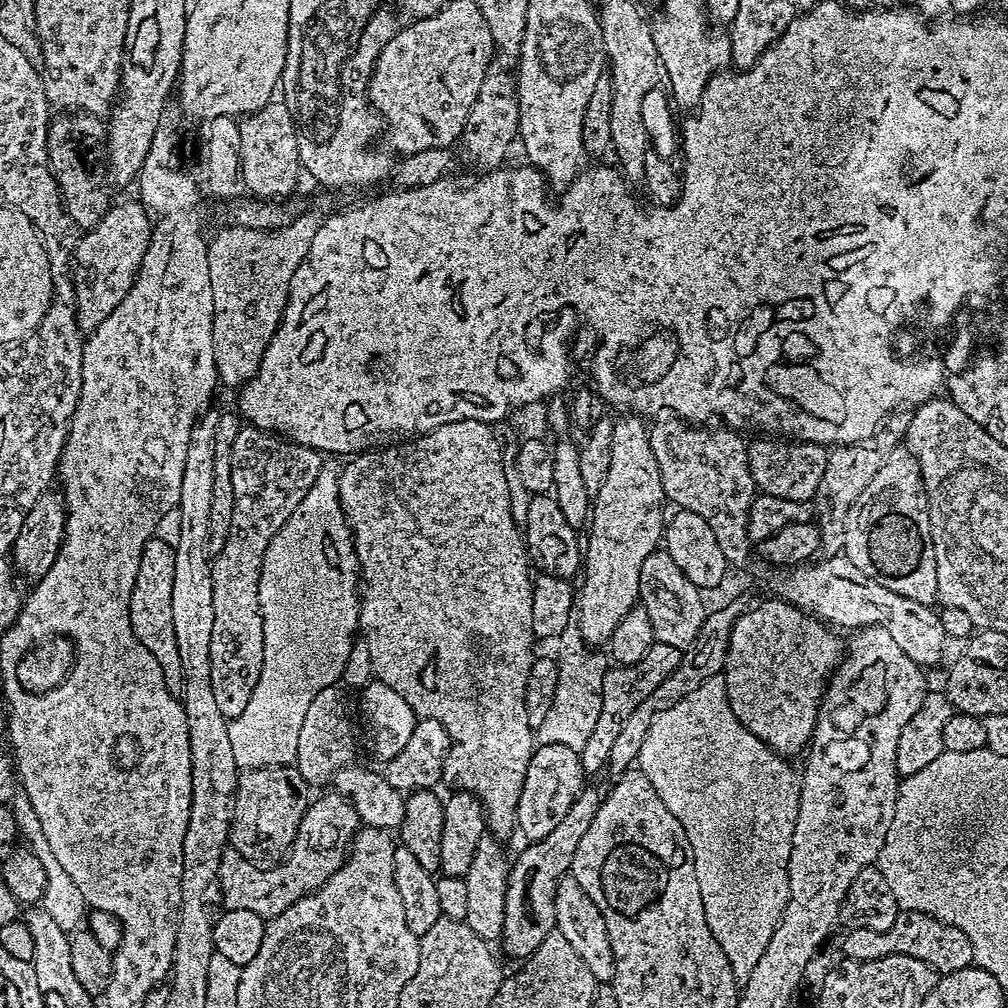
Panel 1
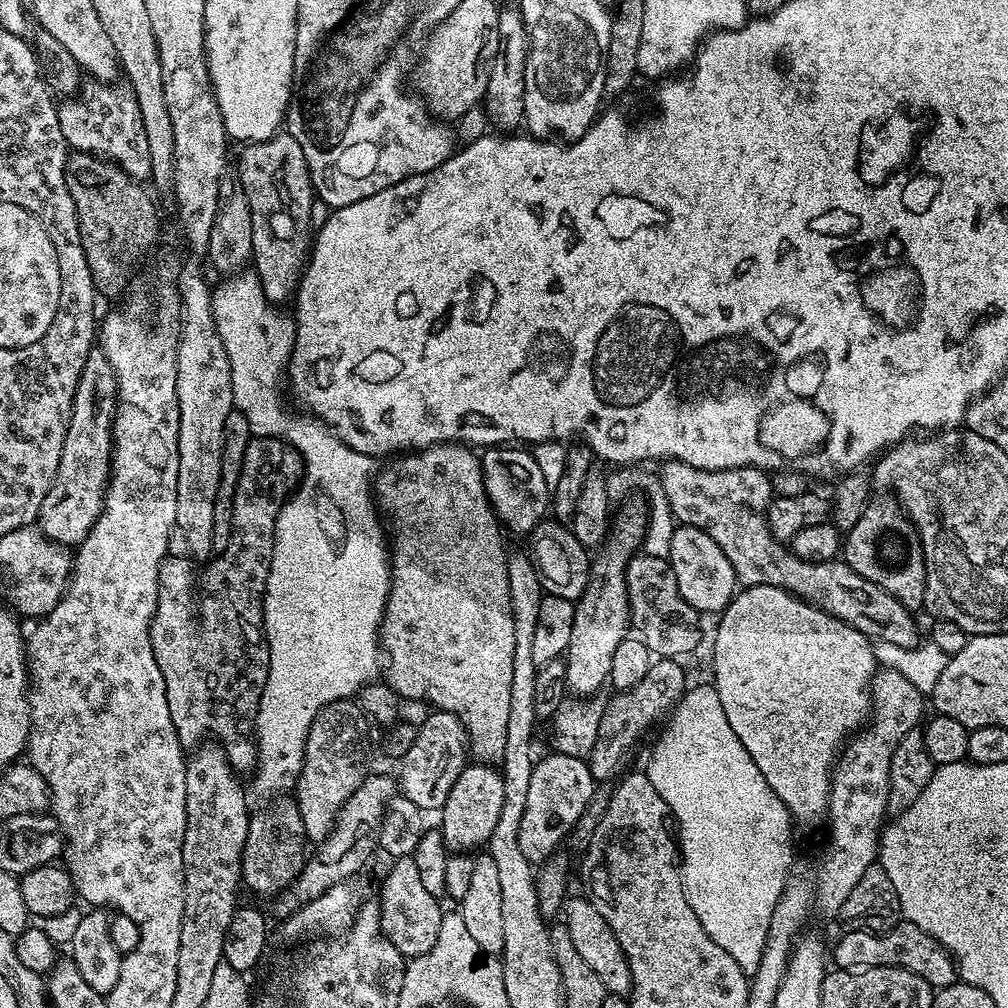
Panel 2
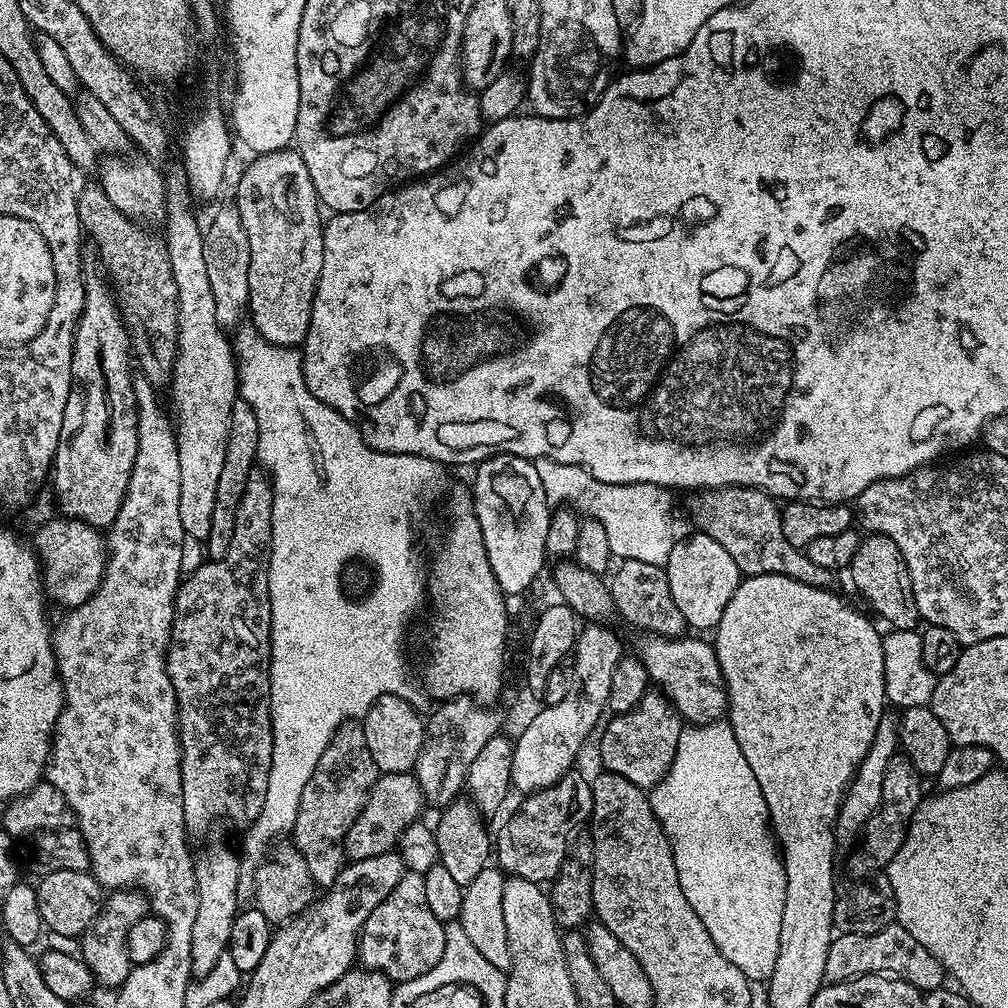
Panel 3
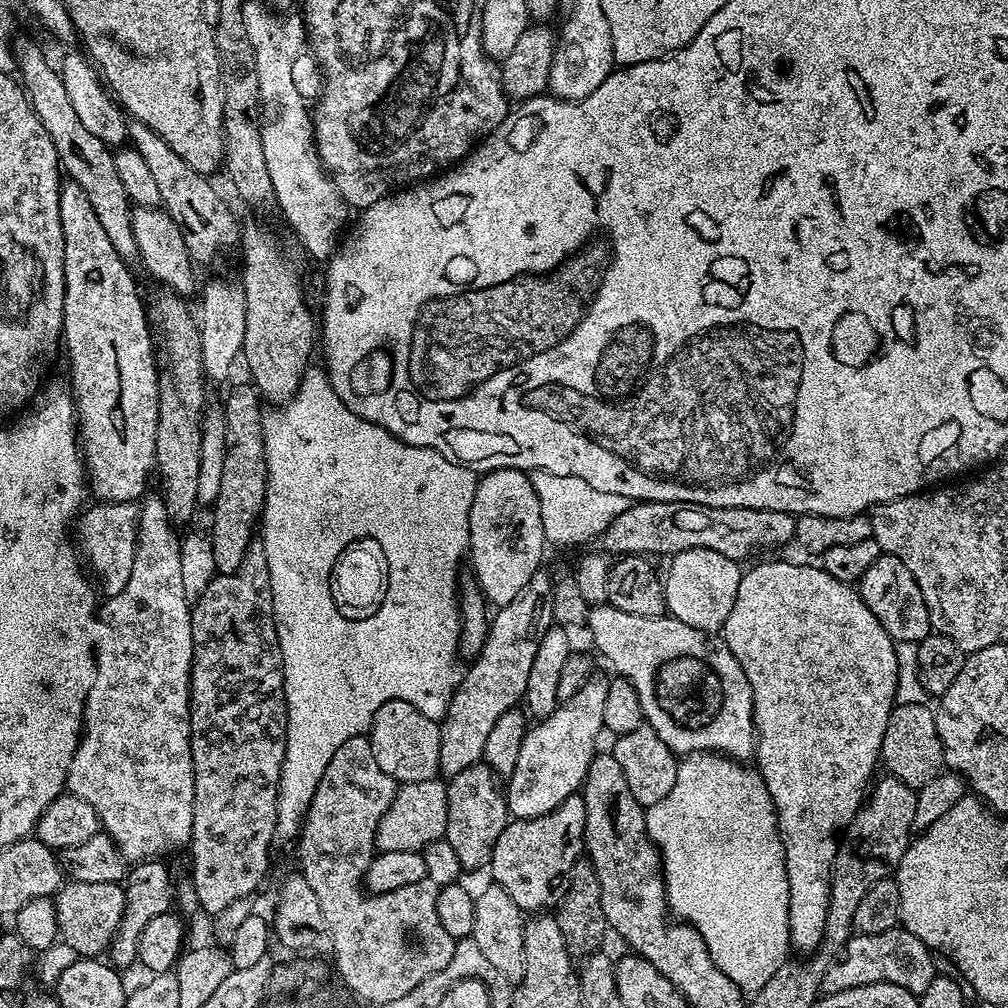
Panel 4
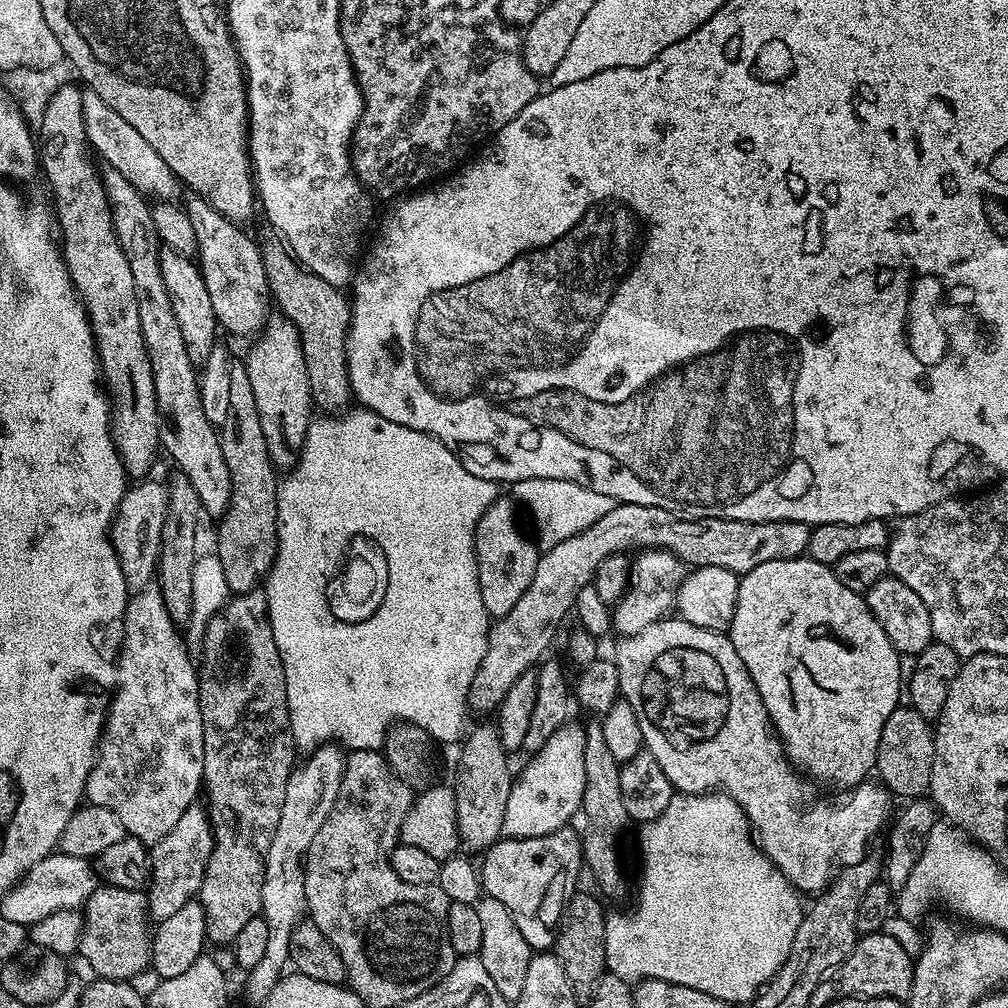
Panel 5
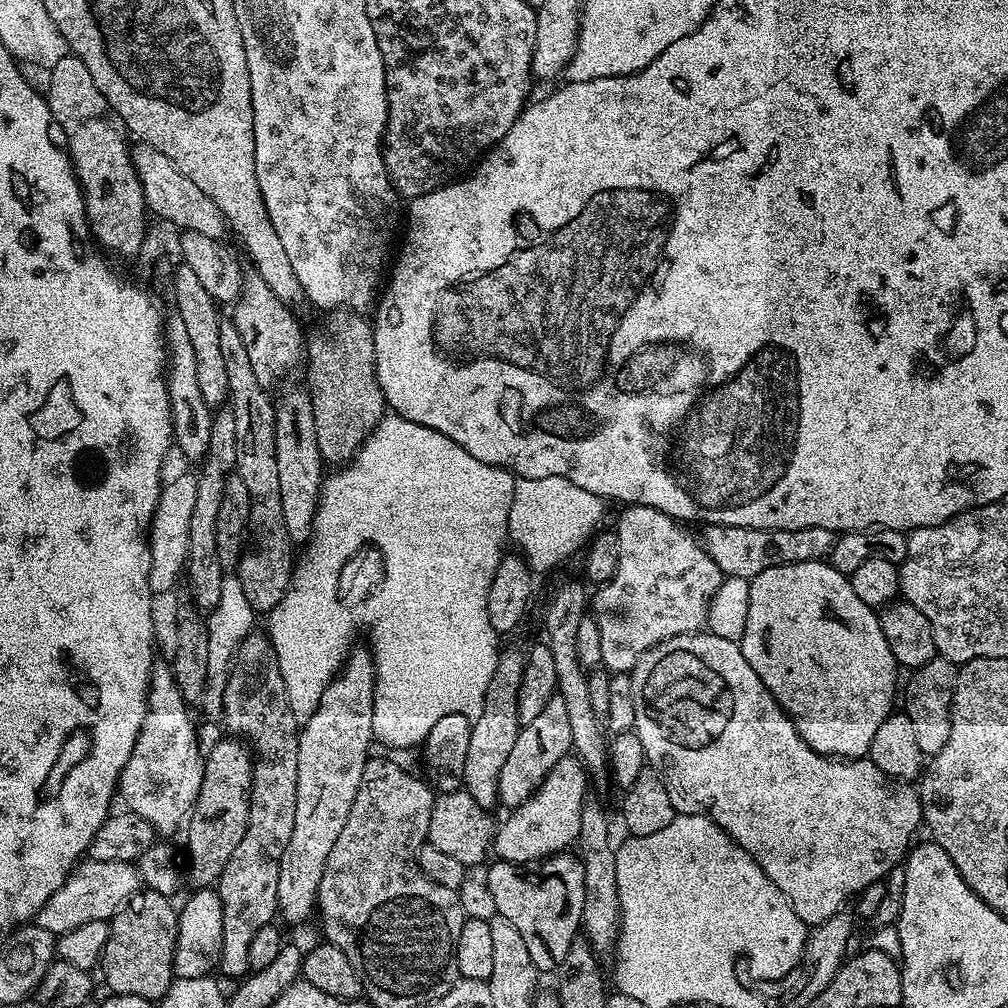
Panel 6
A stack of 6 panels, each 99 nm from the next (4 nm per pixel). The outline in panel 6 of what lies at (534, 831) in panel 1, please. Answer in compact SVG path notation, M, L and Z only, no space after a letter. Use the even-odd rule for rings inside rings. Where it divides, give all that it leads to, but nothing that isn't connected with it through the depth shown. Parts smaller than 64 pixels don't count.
M579 855L547 856L531 866L511 864L505 860L490 864L487 865L486 883L494 897L496 916L510 922L523 934L537 966L544 966L548 956L559 962L578 939L584 918L584 867L580 864Z

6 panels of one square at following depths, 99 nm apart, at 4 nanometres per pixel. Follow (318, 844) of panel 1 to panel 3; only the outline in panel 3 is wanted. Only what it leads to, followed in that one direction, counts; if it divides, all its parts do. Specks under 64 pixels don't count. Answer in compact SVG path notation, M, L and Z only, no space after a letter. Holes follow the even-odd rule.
M411 771L377 775L372 787L367 789L366 796L368 805L357 814L356 821L349 826L348 837L344 840L352 860L393 851L399 845L404 831L421 819L420 811L426 808L422 786Z

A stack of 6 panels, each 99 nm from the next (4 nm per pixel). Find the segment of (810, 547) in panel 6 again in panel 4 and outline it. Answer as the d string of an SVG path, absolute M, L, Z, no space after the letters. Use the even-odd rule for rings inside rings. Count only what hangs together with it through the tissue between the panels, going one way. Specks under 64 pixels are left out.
M646 500L643 502L629 503L628 509L618 514L616 518L608 526L606 526L603 533L598 537L598 544L601 544L603 551L608 554L613 554L617 557L624 556L642 556L647 558L655 558L654 556L664 556L663 558L671 558L676 553L682 550L694 550L701 548L702 550L718 550L718 554L726 554L726 558L735 560L737 562L744 562L747 556L755 554L759 548L780 548L783 544L791 545L796 538L796 516L791 512L783 512L782 510L758 510L757 508L711 508L710 506L702 506L701 504L675 504L674 502L654 502L653 500ZM544 570L536 572L534 578L522 586L514 602L501 604L495 609L480 655L461 675L444 719L439 721L441 777L451 778L483 757L486 737L494 722L523 701L526 682L530 679L530 666L534 662L534 654L538 654L538 642L542 642L546 630L553 624L552 578Z

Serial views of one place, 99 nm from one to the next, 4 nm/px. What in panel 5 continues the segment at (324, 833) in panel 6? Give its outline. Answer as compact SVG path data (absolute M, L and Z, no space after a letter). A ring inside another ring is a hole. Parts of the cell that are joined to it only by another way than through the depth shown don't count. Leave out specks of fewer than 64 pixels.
M339 743L323 744L307 753L293 767L286 782L286 798L282 798L282 818L278 818L278 830L274 830L274 838L270 838L270 850L266 854L262 882L260 911L266 922L270 943L267 944L266 955L259 960L258 966L254 966L247 973L248 996L253 1000L253 1005L266 1002L270 990L274 990L274 986L289 967L291 935L294 934L296 926L305 919L308 907L308 884L304 881L308 851L315 840L321 839L328 817L336 809L336 802L342 795L340 784L344 780L345 759L345 749Z

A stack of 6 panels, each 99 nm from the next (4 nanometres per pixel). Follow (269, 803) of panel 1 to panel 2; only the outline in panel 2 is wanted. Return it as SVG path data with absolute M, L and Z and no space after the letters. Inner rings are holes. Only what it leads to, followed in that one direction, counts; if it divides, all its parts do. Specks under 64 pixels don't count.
M288 798L277 799L270 810L262 813L259 818L256 816L249 819L247 828L247 838L241 852L241 881L254 892L260 894L278 894L285 890L300 875L304 868L306 853L304 853L304 844L307 845L307 832L302 823L302 816L299 805L293 800L284 800Z

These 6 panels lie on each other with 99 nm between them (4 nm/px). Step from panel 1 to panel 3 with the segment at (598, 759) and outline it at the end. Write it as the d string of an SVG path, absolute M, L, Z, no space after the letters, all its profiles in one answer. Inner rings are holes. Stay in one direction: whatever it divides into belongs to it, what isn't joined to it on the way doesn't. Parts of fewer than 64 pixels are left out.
M649 690L629 712L611 717L608 725L603 725L600 736L600 760L605 769L614 774L622 774L634 786L651 790L670 770L674 754L678 750L678 738L682 731L682 717L672 701L659 690Z

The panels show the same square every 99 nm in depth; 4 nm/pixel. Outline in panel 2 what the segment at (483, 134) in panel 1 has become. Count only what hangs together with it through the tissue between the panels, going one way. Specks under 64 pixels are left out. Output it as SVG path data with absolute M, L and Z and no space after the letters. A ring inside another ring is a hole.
M519 7L500 8L498 14L500 49L490 68L482 107L488 113L491 127L496 130L516 130L524 124L524 99L526 98L526 58L528 57L528 35L524 29L524 18Z

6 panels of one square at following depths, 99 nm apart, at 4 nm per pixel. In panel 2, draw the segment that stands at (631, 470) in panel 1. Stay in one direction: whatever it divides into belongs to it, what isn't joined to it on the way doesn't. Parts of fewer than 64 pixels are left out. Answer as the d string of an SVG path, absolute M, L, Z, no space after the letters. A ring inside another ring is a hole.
M625 503L620 513L615 513L608 539L595 553L588 573L586 590L575 601L574 627L570 630L568 651L563 657L564 678L569 689L577 697L592 698L599 688L606 684L610 674L610 661L614 650L630 632L631 608L628 605L626 574L628 560L641 547L648 527L648 513L645 505Z

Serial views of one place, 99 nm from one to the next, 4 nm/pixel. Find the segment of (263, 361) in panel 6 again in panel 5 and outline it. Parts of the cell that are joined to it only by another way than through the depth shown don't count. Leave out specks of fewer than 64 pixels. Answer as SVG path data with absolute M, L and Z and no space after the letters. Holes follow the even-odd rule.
M192 198L186 204L186 211L193 223L194 233L197 239L195 255L198 257L200 273L206 282L206 290L210 290L210 303L214 305L217 325L228 332L233 332L236 336L248 336L252 338L263 329L264 323L270 315L270 293L268 290L268 279L266 270L262 266L260 257L260 244L252 241L244 233L245 229L239 224L235 224L230 218L226 218L214 206L210 206L203 198Z

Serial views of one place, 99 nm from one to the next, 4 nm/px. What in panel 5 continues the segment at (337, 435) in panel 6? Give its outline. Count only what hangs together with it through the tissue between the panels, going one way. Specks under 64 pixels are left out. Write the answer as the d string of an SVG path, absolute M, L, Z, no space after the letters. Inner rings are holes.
M268 234L262 240L260 257L271 299L280 306L279 311L294 322L300 335L313 405L324 414L335 413L335 408L347 409L354 400L348 373L348 327L352 321L349 297L330 282L322 282L322 278L306 271L275 234Z

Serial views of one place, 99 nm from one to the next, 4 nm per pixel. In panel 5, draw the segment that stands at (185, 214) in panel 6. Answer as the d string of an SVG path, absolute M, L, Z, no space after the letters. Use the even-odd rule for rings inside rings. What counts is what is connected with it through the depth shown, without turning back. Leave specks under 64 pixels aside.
M87 89L83 96L83 124L86 126L89 147L97 154L97 157L109 167L118 170L131 185L144 195L156 200L171 201L180 191L180 181L173 171L155 153L153 146L143 138L138 130L131 126L125 118L117 113L106 102L94 94L92 89Z

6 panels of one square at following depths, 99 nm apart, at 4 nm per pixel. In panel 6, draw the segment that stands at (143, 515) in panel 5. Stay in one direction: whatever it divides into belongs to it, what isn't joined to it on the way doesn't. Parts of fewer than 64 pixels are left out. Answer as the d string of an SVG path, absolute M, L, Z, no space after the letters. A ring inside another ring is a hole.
M176 476L172 481L165 483L160 489L160 503L156 505L156 513L152 516L150 525L150 539L148 540L148 550L152 565L148 571L148 582L152 586L153 593L168 592L175 584L176 579L181 579L182 569L188 559L188 539L190 538L190 516L194 514L194 506L198 498L197 477Z

